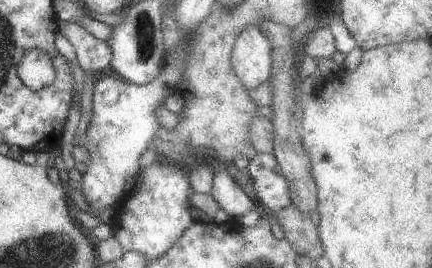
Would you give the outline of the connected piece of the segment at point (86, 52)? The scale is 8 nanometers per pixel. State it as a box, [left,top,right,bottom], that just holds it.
[58,19,111,78]

